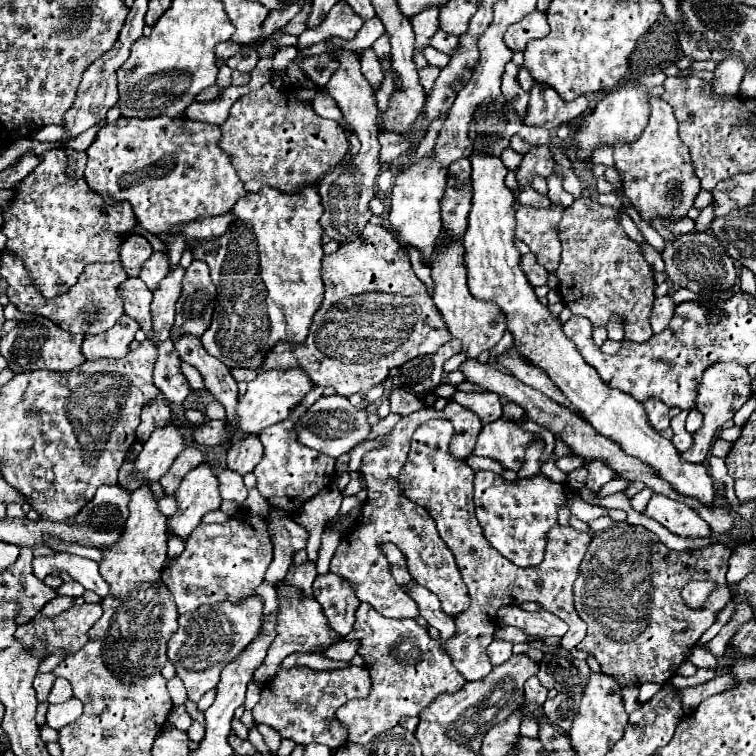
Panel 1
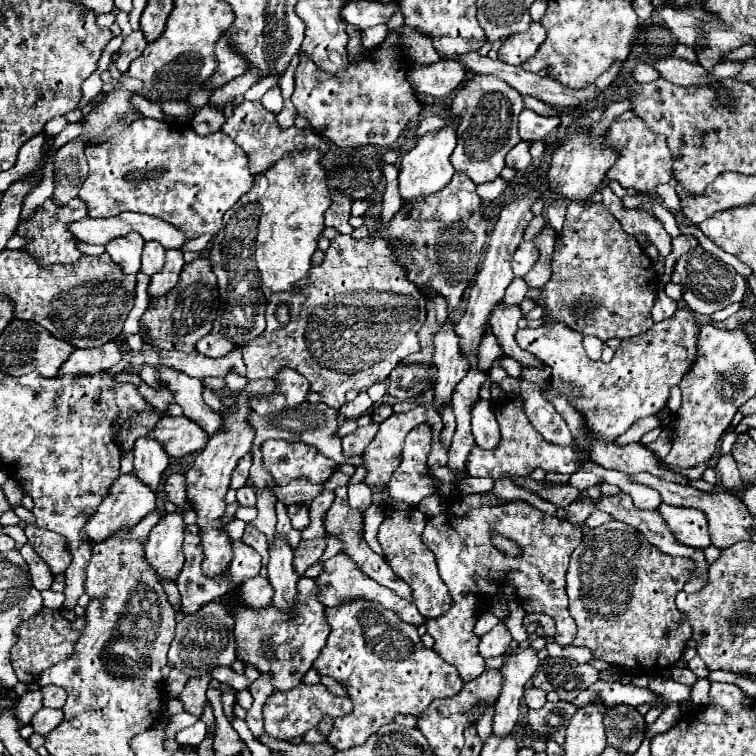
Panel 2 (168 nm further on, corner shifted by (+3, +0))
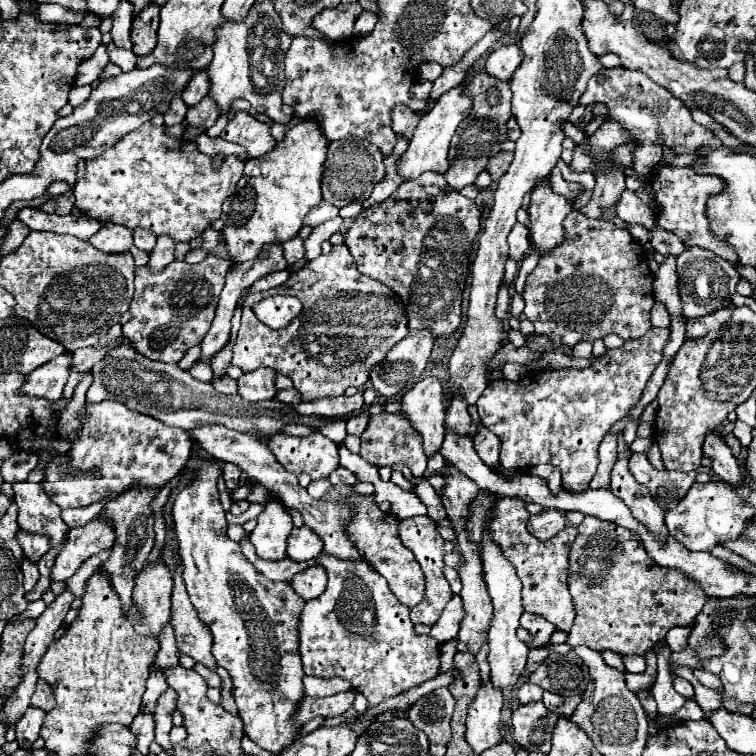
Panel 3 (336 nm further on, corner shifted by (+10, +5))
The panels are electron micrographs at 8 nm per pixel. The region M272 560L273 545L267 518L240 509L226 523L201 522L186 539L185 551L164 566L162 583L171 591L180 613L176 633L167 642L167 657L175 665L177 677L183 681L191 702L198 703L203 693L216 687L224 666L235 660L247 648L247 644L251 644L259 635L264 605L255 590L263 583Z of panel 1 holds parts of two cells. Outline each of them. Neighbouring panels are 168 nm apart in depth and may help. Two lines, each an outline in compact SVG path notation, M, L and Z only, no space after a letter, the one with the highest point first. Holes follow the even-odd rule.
M240 509L232 515L226 523L207 524L201 522L189 535L185 543L185 551L177 558L169 560L162 572L162 583L166 584L174 598L177 611L180 614L190 613L205 604L221 602L242 602L264 581L264 576L273 560L273 545L271 544L270 530L267 518L252 515Z
M254 594L242 602L205 604L193 612L179 615L176 633L167 642L167 657L175 665L177 677L183 681L191 702L198 703L203 693L216 687L224 666L235 660L259 635L263 606L263 599Z

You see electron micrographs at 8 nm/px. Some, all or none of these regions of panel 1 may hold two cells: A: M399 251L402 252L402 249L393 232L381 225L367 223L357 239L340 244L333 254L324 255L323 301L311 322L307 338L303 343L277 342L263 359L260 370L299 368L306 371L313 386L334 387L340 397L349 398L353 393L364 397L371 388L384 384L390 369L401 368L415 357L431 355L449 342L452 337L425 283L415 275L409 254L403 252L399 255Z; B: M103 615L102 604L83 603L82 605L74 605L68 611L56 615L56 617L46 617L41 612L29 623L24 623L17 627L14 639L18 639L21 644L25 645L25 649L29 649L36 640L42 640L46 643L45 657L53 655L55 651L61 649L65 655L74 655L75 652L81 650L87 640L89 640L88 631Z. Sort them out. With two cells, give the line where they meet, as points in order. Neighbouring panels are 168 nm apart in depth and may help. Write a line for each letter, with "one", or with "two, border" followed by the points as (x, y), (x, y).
A: one
B: one

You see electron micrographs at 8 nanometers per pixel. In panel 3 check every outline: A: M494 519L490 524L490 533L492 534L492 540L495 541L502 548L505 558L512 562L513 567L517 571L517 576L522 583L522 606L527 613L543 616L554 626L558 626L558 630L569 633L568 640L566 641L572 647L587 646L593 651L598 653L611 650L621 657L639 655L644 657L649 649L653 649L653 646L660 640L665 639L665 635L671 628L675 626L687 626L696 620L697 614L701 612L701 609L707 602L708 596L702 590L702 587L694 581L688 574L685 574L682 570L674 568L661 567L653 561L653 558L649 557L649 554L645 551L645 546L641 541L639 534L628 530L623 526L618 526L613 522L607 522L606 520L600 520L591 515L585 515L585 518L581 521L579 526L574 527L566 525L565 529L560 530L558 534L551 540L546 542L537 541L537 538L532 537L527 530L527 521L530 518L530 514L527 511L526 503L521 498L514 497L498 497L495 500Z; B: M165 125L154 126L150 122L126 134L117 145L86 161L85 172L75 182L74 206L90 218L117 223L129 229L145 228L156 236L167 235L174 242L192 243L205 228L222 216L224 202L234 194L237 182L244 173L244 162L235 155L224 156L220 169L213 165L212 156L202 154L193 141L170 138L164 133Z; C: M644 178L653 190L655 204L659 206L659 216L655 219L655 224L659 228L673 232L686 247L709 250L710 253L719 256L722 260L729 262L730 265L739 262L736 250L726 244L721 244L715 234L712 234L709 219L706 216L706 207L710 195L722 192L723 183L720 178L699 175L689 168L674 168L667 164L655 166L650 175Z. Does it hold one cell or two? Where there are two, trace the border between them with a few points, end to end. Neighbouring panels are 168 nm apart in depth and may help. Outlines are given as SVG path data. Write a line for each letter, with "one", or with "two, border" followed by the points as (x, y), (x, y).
A: two, border (576, 527), (577, 533), (568, 556), (567, 589), (574, 609), (569, 632)
B: one
C: one

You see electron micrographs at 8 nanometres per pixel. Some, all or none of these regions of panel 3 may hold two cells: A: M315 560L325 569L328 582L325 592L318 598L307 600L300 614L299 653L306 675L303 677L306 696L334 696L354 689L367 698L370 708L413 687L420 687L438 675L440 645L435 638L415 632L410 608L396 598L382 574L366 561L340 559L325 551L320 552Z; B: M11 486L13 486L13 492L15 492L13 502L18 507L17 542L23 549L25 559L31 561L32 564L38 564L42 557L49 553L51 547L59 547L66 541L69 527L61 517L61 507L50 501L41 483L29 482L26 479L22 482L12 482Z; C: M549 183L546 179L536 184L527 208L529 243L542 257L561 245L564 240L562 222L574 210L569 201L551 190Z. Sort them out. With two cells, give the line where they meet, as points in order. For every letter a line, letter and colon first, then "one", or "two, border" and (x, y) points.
A: two, border (306, 675), (309, 674), (322, 678), (338, 676), (345, 679), (352, 688)
B: two, border (19, 529), (46, 535), (51, 546)
C: one

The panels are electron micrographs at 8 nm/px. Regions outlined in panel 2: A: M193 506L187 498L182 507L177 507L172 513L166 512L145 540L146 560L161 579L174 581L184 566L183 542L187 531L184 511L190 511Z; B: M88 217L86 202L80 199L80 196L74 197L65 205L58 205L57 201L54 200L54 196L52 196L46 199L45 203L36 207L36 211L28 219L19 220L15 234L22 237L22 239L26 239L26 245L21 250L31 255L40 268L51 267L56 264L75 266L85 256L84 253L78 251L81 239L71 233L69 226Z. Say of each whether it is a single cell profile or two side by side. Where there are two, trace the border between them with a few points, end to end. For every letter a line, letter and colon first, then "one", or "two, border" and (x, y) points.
A: one
B: one

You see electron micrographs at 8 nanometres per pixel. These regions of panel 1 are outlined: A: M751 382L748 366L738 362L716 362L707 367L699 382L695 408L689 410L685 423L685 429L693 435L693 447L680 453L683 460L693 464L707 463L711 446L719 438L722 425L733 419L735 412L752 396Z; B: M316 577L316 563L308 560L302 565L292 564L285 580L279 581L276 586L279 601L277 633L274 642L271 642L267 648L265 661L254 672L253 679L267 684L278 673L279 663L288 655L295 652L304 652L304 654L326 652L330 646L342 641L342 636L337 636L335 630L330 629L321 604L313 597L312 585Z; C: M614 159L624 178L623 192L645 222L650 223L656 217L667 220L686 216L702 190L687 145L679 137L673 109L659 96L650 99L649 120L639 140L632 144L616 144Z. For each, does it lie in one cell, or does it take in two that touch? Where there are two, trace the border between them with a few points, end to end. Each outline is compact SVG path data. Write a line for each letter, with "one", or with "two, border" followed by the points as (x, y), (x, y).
A: two, border (694, 409), (701, 413), (702, 422), (693, 434)
B: two, border (284, 580), (283, 582), (286, 585), (294, 585), (305, 596), (312, 597)
C: one

